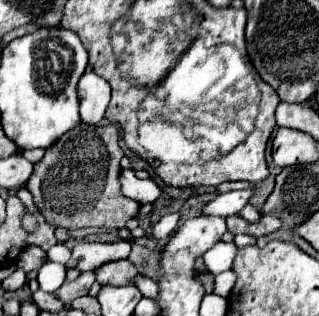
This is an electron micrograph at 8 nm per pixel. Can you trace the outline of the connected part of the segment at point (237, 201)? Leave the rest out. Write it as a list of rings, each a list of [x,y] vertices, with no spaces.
[[[247,187],[247,189],[231,191],[231,193],[221,193],[221,195],[217,195],[213,201],[209,201],[203,207],[203,213],[207,213],[207,215],[219,215],[219,217],[237,215],[249,203],[249,199],[253,195],[255,195],[255,187]]]

